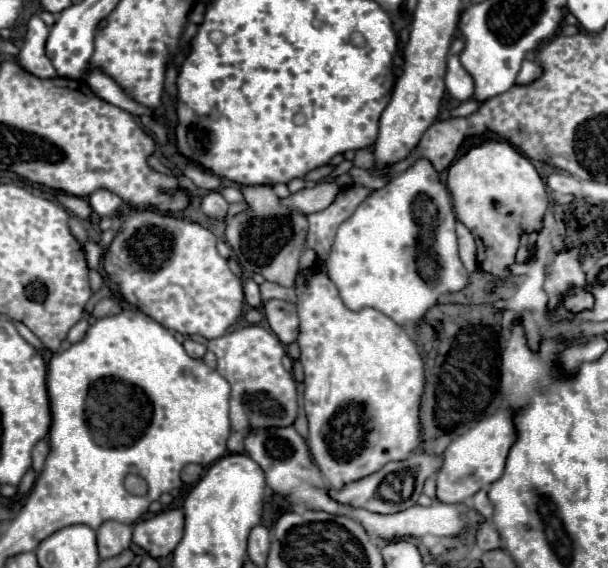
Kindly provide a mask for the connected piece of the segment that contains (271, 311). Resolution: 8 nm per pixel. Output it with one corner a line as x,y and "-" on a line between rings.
268,300
264,304
266,320
272,332
280,338
280,342
290,344
298,336
298,312
296,306
284,300

